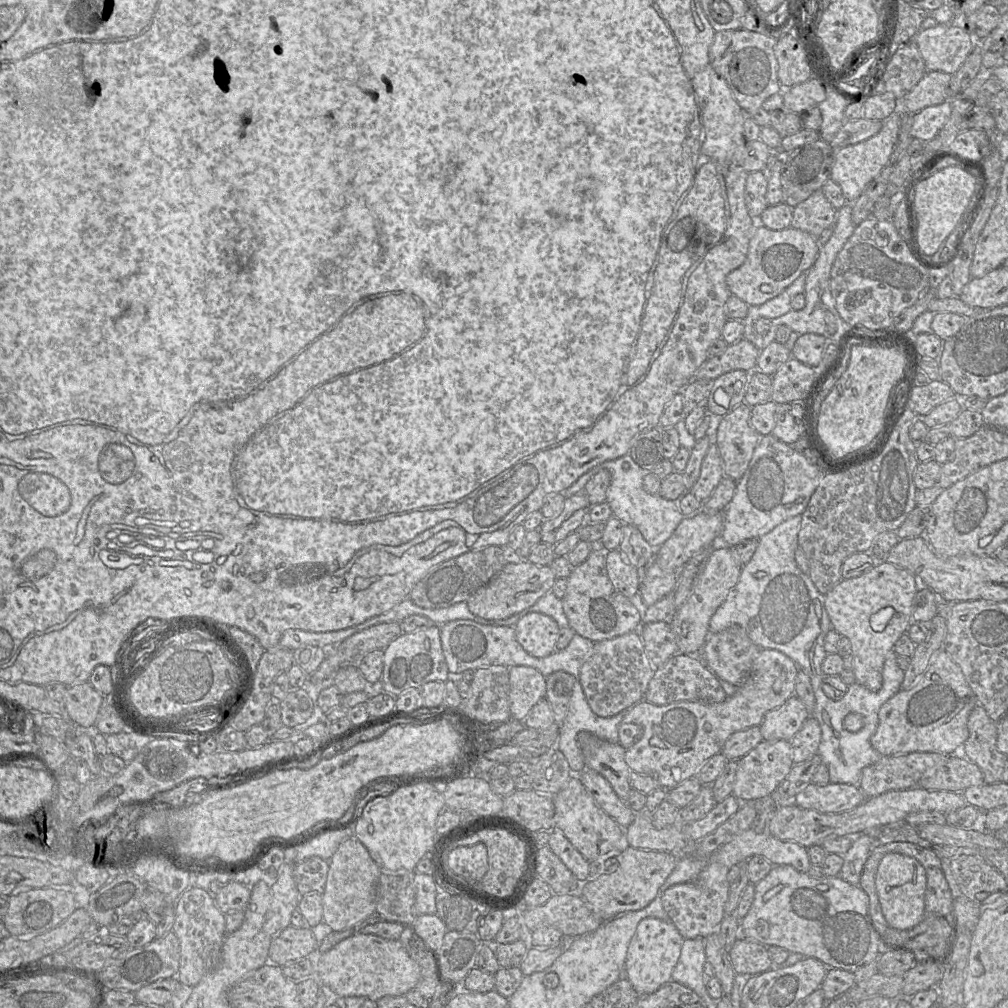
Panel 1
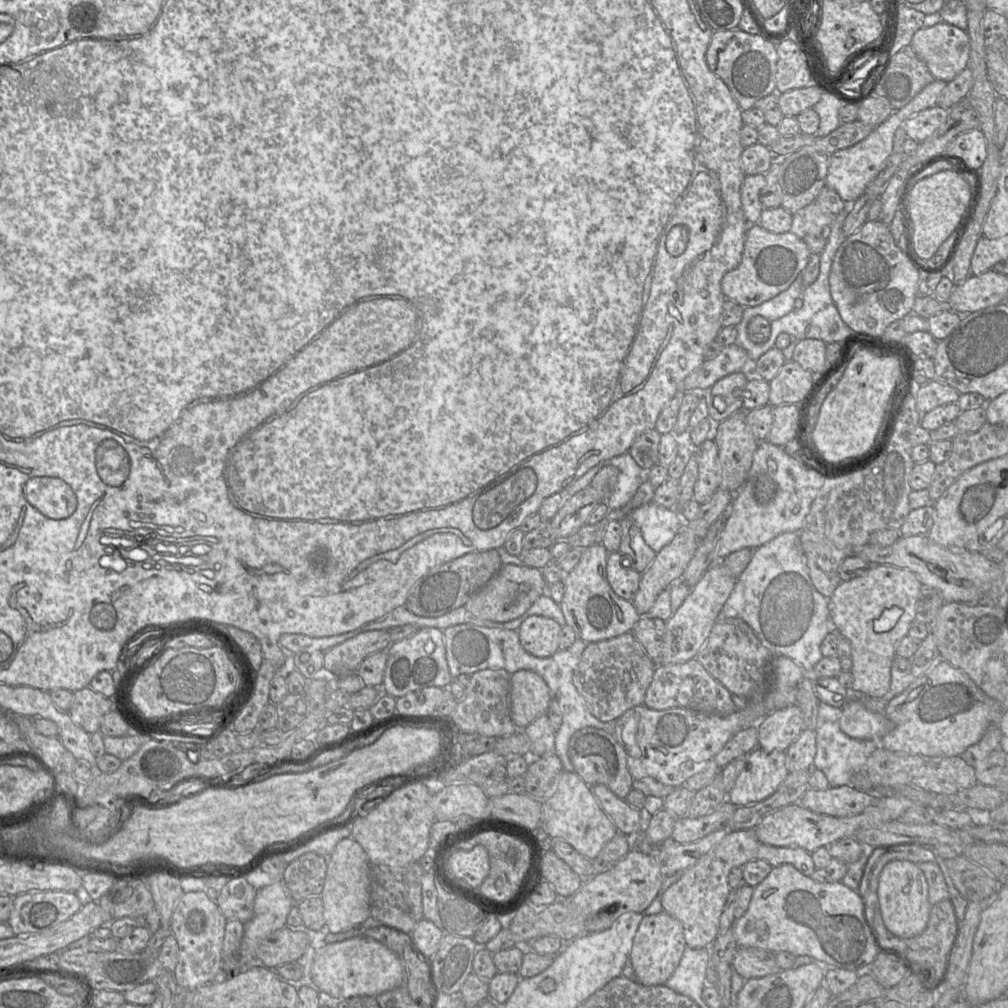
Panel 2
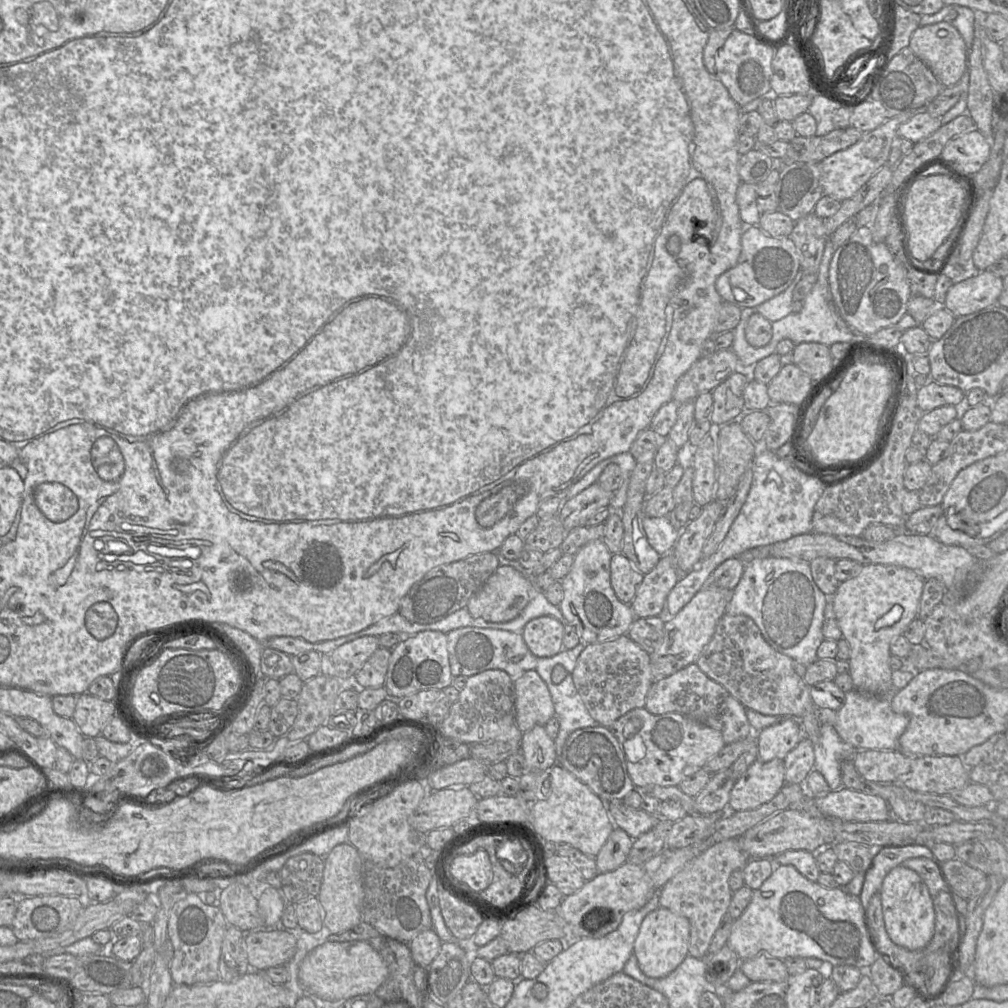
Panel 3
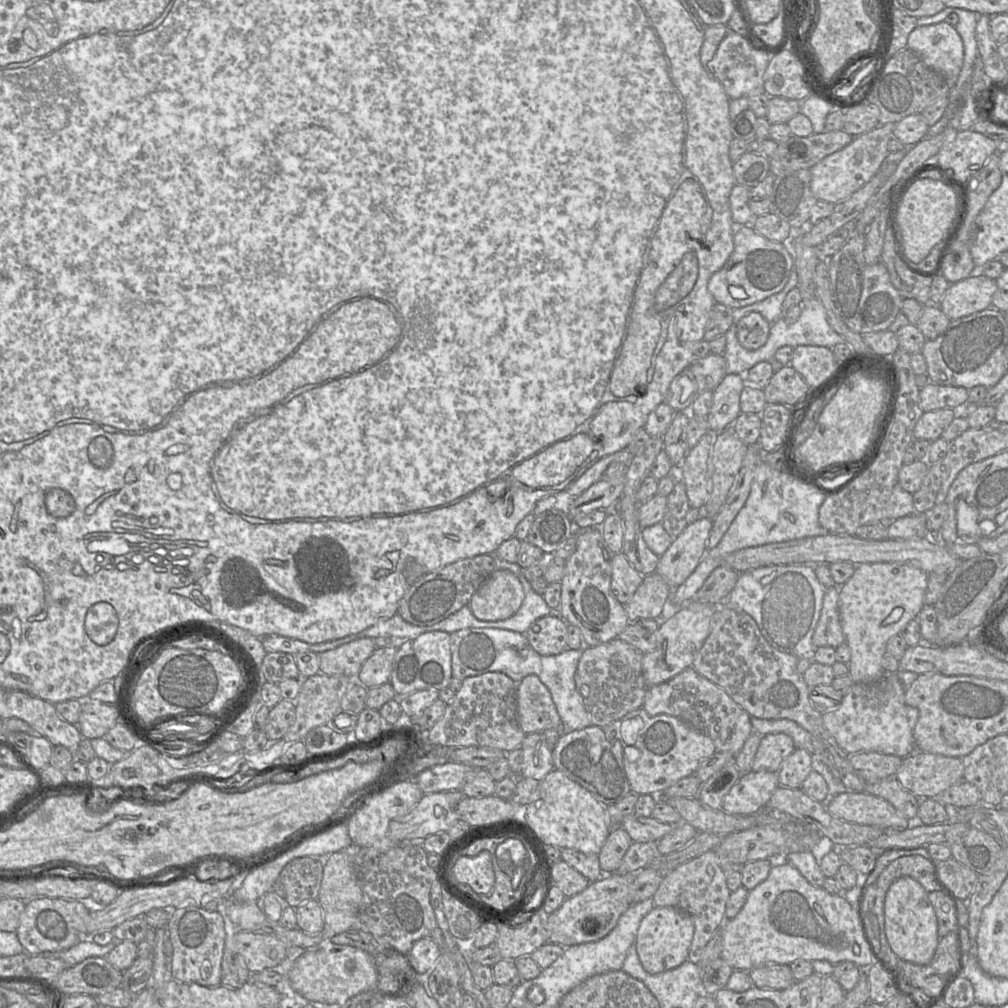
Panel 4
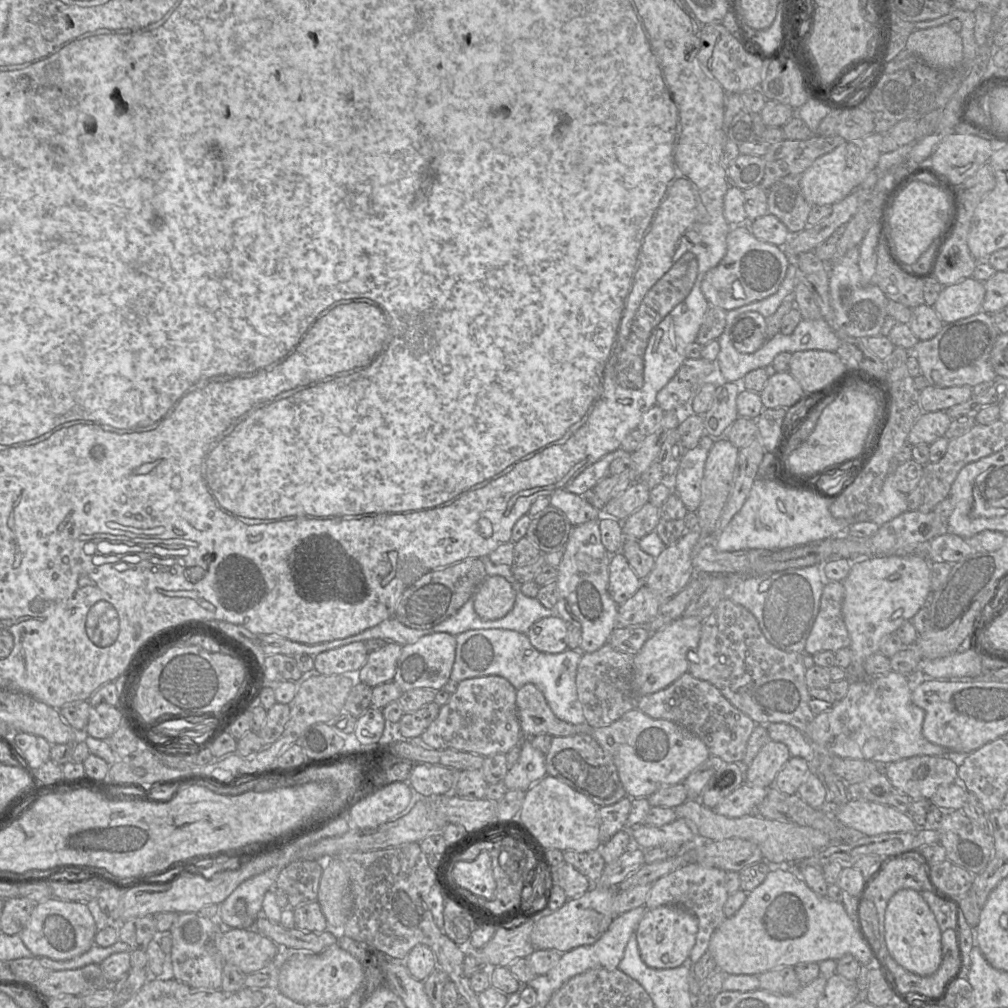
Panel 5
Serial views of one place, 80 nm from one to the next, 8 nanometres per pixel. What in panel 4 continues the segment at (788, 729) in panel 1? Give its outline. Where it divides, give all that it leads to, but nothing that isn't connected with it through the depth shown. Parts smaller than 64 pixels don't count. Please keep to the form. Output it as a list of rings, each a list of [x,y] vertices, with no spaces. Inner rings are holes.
[[[784,733],[762,736],[751,770],[778,772],[783,761],[795,750],[793,739]]]

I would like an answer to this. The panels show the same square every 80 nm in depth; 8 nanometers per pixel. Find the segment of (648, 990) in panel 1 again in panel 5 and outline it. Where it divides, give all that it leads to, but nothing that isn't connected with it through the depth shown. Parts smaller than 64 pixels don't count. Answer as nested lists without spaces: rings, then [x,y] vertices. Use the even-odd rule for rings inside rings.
[[[678,905],[647,909],[636,928],[640,955],[644,963],[655,969],[672,969],[683,965],[696,942],[697,917]]]

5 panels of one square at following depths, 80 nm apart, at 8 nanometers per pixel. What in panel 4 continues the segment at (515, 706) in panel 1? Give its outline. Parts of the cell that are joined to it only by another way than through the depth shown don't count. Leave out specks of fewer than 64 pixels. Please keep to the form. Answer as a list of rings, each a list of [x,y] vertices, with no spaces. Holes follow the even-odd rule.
[[[527,675],[517,684],[517,720],[524,734],[542,733],[547,729],[556,729],[562,733],[562,721],[548,688],[538,676]]]

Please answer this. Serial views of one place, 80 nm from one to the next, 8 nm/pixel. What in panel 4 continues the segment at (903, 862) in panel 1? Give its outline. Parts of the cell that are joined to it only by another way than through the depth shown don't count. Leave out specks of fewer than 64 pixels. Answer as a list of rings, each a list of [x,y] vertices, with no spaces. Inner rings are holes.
[[[908,876],[895,880],[887,890],[884,900],[884,928],[886,939],[893,951],[890,953],[893,960],[897,961],[899,958],[918,965],[927,965],[932,961],[939,937],[937,917],[928,898],[928,893],[918,881]]]

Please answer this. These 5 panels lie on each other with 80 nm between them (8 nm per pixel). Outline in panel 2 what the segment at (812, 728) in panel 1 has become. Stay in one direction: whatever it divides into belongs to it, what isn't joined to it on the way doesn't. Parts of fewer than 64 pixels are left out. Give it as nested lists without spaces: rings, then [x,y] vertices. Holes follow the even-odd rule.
[[[805,728],[786,750],[788,772],[813,769],[816,755],[816,732]]]

